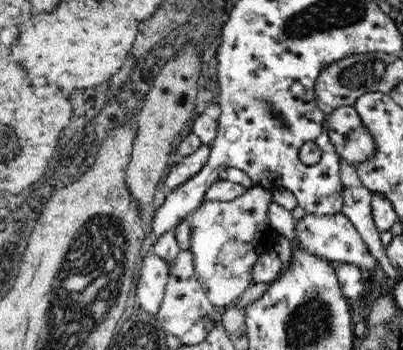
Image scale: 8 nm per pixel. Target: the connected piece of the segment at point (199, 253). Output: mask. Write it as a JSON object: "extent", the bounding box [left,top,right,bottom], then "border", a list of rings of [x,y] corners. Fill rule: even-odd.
{"extent":[190,185,278,307],"border":[[[253,185],[243,195],[233,201],[204,202],[191,215],[190,252],[193,254],[194,274],[201,284],[201,289],[209,301],[217,307],[231,305],[237,298],[253,285],[253,265],[263,253],[271,252],[273,243],[277,241],[278,231],[270,224],[269,203],[274,203],[273,191]]]}

